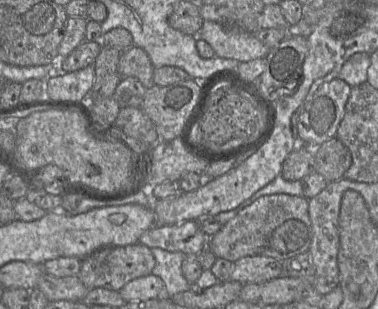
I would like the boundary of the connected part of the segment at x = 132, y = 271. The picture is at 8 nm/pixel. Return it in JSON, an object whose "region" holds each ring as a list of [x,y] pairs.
{"region":[[[135,243],[126,246],[107,246],[82,259],[78,277],[89,290],[105,288],[119,291],[128,282],[152,273],[155,259],[148,246]]]}

